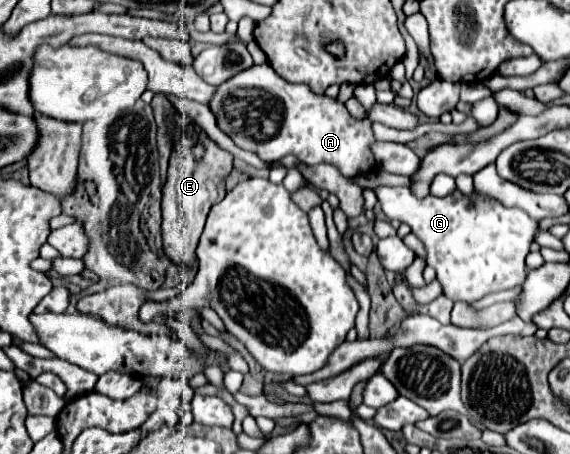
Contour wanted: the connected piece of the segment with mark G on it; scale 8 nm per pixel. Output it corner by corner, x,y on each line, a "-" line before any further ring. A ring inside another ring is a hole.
408,187
374,189
382,211
392,221
398,219
412,227
428,251
428,263
436,269
436,277
444,287
444,295
452,301
478,301
488,293
512,289
520,285
524,275
524,259
530,253
540,225
526,211
506,207
484,195
462,195
454,191
446,197
428,195
418,199

